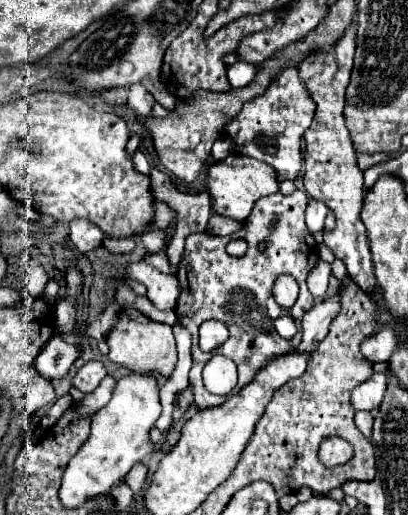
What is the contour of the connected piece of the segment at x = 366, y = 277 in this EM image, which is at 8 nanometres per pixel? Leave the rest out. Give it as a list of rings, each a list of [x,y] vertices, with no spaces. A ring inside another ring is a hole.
[[[356,23],[348,27],[340,43],[332,47],[332,51],[316,51],[310,59],[298,67],[300,79],[306,85],[310,99],[316,103],[316,115],[312,125],[304,133],[306,149],[304,149],[304,187],[312,199],[322,201],[328,209],[336,213],[336,229],[324,233],[324,245],[346,263],[346,271],[356,285],[364,291],[374,291],[376,279],[372,271],[372,257],[368,251],[368,237],[364,231],[364,223],[360,221],[362,205],[364,205],[364,191],[362,191],[362,171],[356,165],[356,151],[352,149],[348,129],[344,125],[344,93],[350,83],[352,75],[352,61],[354,61],[354,37],[356,37]]]

